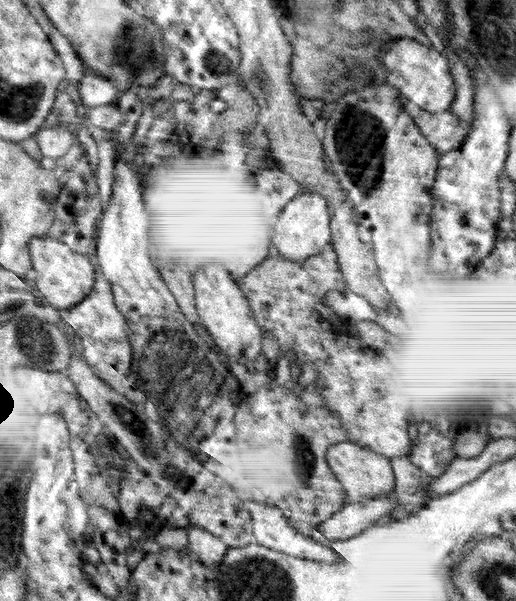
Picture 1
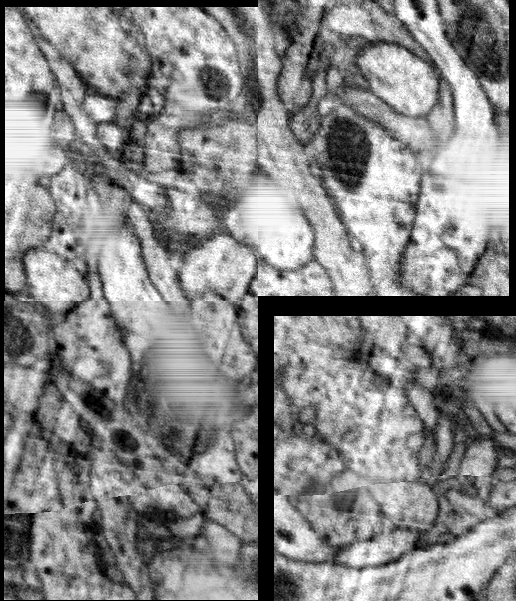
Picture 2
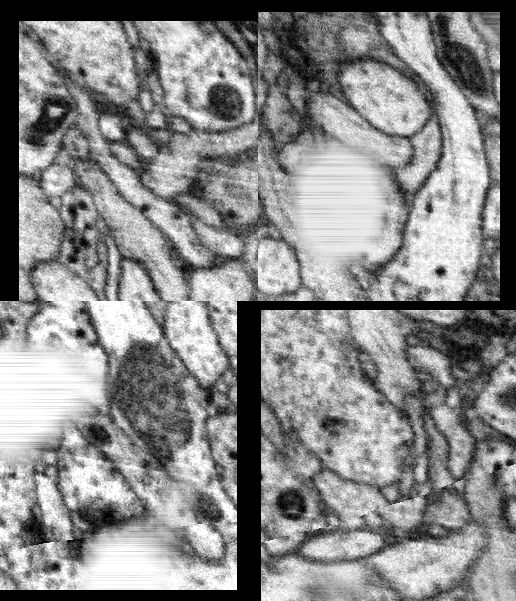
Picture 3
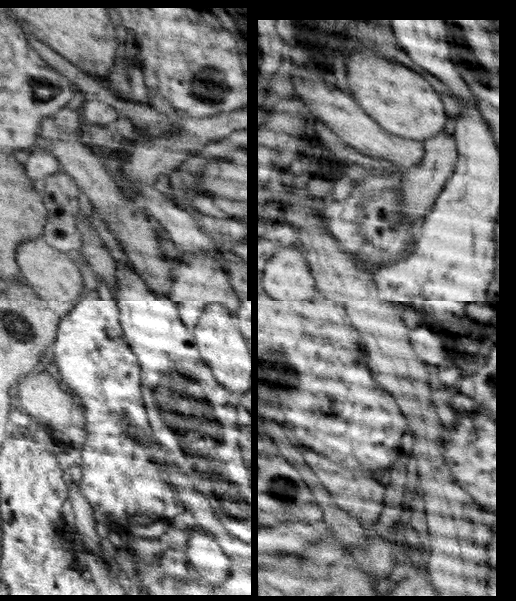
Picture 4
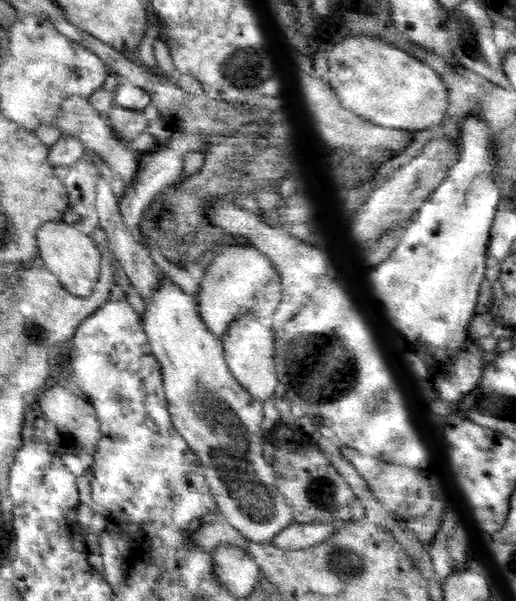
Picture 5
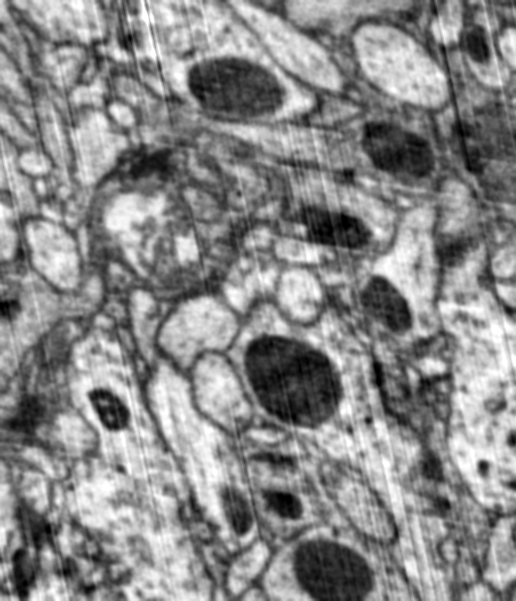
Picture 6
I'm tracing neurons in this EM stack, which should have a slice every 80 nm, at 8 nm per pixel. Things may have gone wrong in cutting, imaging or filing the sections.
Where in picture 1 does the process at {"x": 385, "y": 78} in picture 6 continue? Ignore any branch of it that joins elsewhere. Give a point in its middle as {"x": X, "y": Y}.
{"x": 422, "y": 75}

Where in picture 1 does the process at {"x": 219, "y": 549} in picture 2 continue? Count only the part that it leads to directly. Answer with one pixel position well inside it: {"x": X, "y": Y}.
{"x": 211, "y": 549}

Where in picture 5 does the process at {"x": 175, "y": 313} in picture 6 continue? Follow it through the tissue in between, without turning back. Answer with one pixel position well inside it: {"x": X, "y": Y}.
{"x": 236, "y": 285}

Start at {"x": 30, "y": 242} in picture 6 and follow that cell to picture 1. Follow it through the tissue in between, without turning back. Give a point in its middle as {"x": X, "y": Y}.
{"x": 64, "y": 278}

